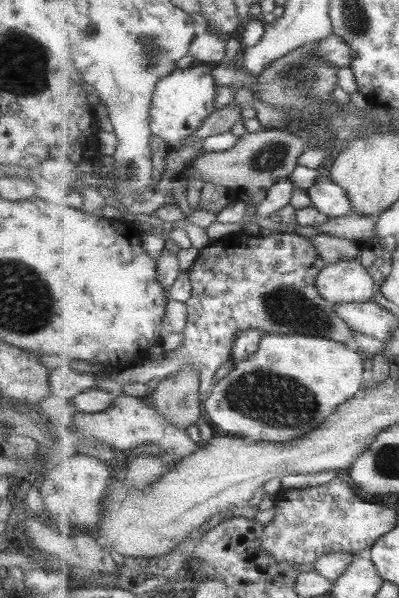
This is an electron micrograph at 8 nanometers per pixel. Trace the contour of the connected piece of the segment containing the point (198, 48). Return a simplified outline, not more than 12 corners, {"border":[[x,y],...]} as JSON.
{"border":[[200,30],[189,55],[199,64],[225,63],[226,38]]}

